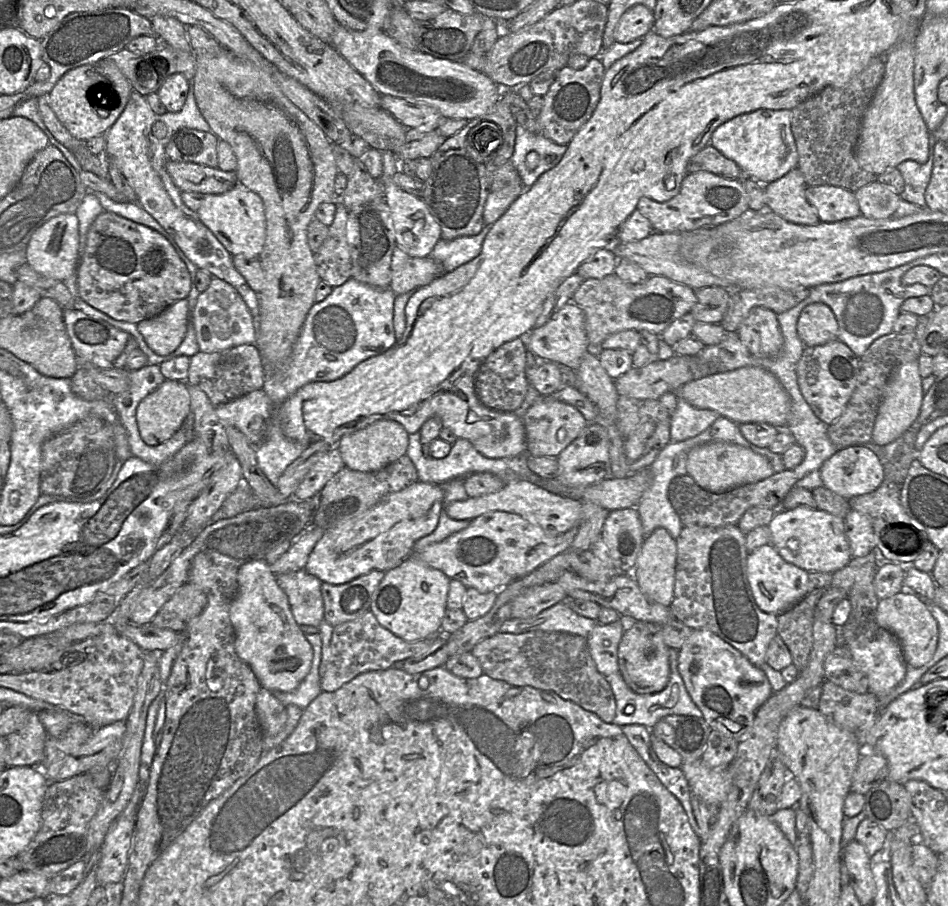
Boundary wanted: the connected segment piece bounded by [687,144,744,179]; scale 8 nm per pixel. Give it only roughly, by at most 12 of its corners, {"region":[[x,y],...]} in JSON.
{"region":[[708,144],[693,156],[688,173],[741,179],[739,165]]}

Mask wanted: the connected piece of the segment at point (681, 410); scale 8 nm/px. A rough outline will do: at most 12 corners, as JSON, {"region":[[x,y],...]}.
{"region":[[679,399],[670,441],[698,436],[720,416]]}

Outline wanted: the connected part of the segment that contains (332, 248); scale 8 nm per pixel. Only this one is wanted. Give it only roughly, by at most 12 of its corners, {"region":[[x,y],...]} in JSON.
{"region":[[336,201],[333,223],[313,254],[332,288],[351,278],[349,211]]}

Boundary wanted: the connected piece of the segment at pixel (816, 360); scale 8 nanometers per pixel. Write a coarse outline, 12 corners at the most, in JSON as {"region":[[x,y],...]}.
{"region":[[838,339],[805,347],[798,386],[831,425],[857,384],[860,358]]}

